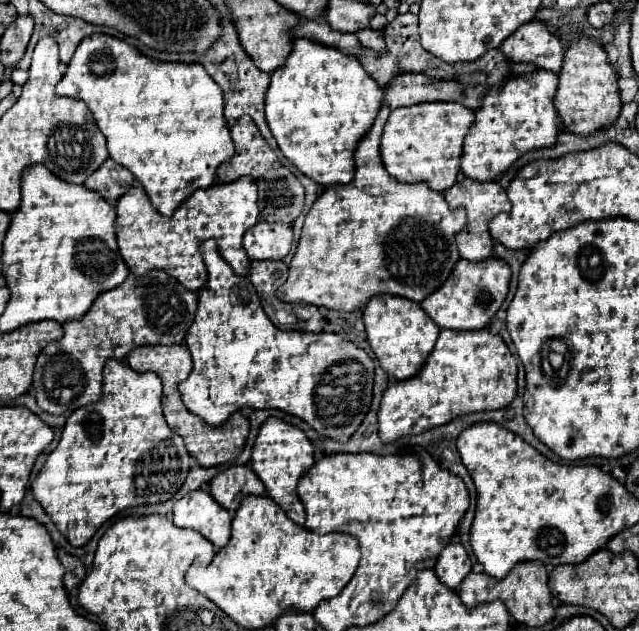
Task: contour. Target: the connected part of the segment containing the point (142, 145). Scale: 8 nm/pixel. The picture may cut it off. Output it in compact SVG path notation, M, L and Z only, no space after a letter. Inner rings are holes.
M94 34L78 44L64 78L56 86L56 94L86 102L108 142L110 158L136 176L152 204L164 216L172 216L192 192L210 188L216 180L218 166L234 156L220 86L208 76L208 72L204 72L204 68L200 68L200 64L158 62L140 54L124 40Z

